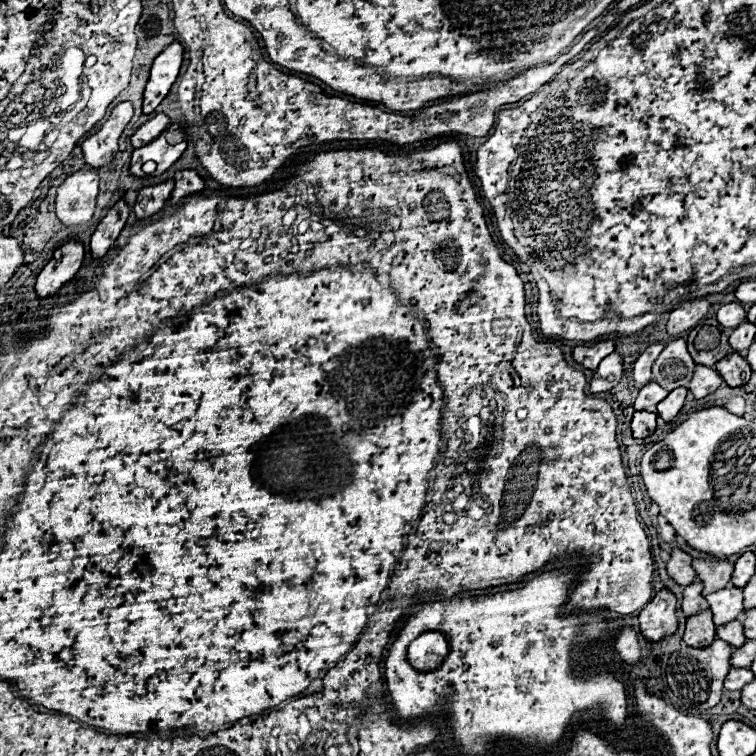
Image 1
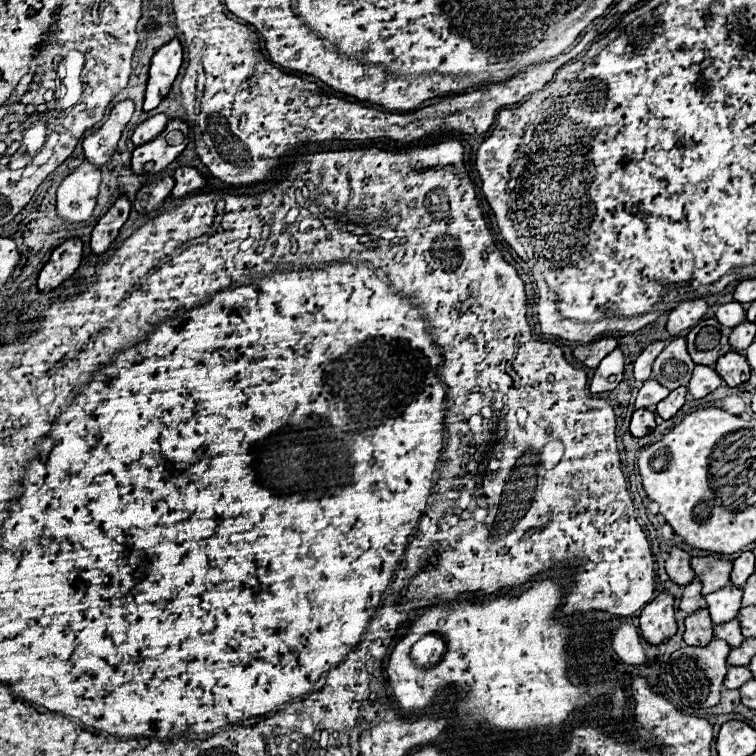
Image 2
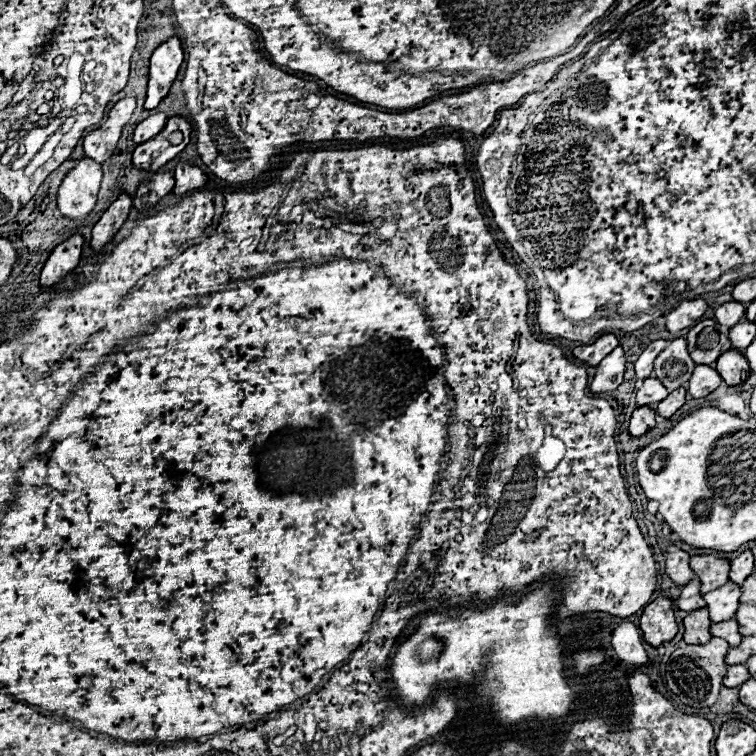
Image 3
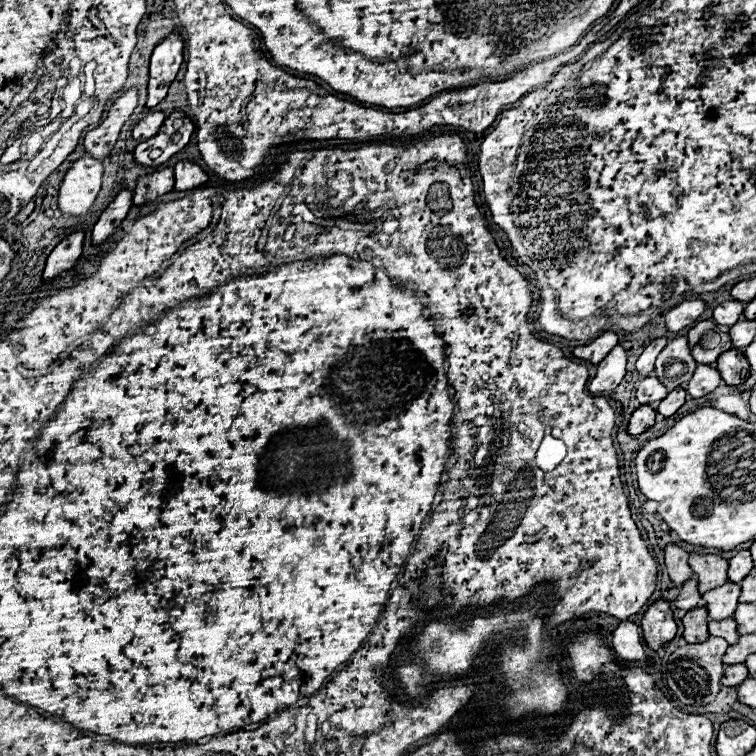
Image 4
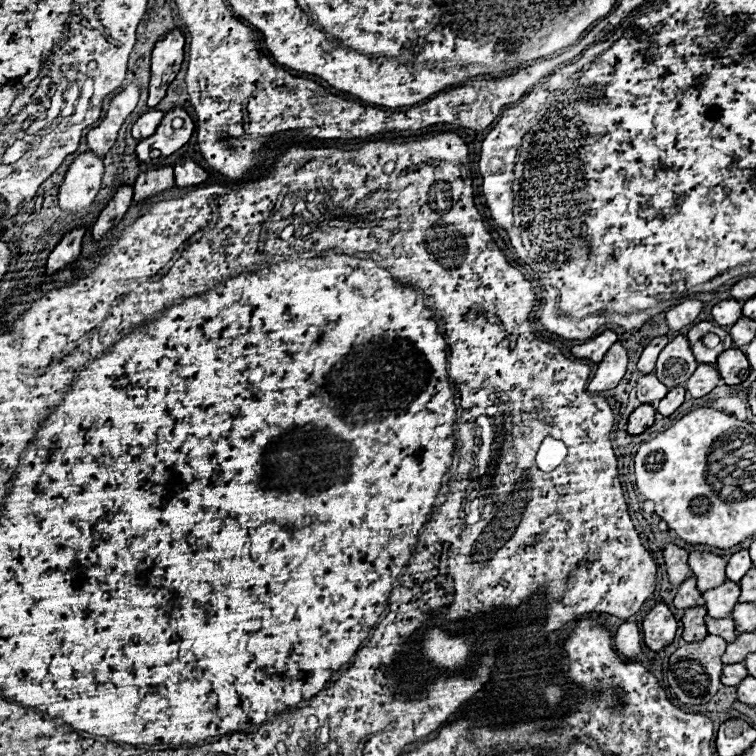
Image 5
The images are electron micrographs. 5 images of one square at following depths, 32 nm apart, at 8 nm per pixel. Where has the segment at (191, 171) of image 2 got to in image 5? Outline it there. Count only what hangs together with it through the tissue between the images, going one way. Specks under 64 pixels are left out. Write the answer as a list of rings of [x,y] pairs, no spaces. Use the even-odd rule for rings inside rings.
[[[192,158],[178,160],[174,164],[174,170],[176,170],[176,186],[180,186],[180,188],[200,184],[208,178],[208,172],[200,164],[196,164]]]

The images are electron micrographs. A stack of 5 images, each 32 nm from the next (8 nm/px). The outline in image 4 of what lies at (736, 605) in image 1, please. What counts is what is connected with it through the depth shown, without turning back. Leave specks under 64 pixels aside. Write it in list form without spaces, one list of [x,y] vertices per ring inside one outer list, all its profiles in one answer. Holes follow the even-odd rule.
[[[726,582],[724,586],[720,586],[716,590],[708,590],[702,598],[706,600],[708,616],[712,620],[732,618],[736,606],[738,606],[738,598],[740,598],[740,586],[736,582]]]

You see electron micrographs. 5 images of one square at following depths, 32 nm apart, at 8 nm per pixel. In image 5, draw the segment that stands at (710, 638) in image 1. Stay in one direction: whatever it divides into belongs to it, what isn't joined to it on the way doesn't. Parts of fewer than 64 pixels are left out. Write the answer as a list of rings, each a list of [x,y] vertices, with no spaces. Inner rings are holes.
[[[694,606],[694,608],[684,610],[684,616],[682,616],[684,634],[682,634],[682,638],[686,642],[700,642],[700,640],[704,640],[708,636],[704,616],[706,616],[704,606]]]

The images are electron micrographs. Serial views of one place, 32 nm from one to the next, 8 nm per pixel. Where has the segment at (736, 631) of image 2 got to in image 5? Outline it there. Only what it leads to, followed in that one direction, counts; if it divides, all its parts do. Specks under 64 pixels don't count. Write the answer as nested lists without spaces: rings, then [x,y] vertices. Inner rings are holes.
[[[706,616],[706,628],[710,634],[722,636],[726,642],[732,642],[732,638],[736,638],[736,630],[734,630],[734,620],[728,618],[710,618]]]

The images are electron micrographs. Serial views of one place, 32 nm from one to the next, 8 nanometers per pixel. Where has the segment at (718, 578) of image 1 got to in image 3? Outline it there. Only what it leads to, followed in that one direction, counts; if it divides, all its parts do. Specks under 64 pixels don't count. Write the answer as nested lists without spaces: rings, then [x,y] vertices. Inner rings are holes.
[[[690,556],[690,568],[700,580],[700,594],[716,590],[728,582],[728,560],[716,556]]]

